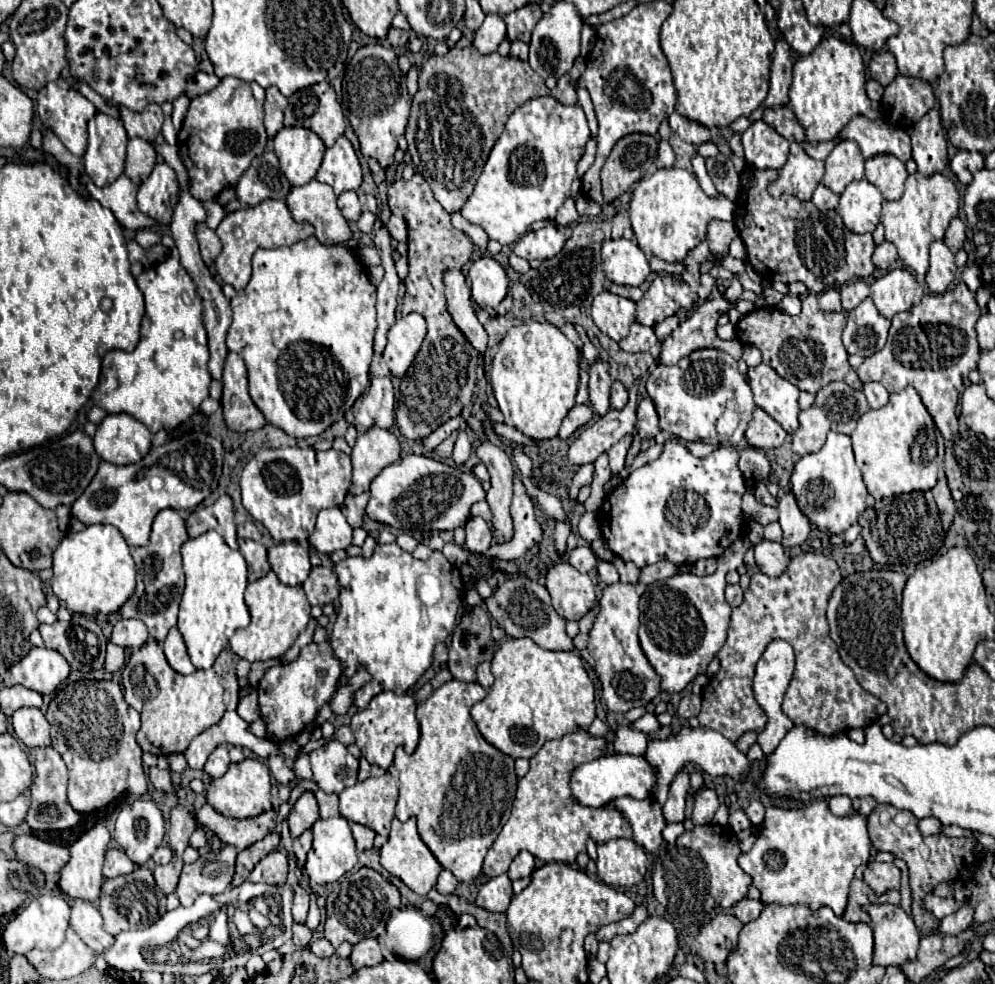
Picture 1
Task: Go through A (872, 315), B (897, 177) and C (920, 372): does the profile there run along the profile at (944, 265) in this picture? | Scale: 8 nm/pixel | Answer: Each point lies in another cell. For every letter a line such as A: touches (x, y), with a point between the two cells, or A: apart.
A: apart
B: apart
C: touches (943, 291)

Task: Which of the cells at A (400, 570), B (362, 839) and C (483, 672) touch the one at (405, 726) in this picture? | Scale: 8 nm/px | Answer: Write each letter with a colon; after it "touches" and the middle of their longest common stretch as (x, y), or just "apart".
A: touches (382, 692)
B: apart
C: apart

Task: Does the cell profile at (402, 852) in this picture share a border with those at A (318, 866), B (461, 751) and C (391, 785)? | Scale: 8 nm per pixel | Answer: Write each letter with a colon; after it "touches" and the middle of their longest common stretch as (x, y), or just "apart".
A: apart
B: touches (421, 838)
C: touches (390, 826)

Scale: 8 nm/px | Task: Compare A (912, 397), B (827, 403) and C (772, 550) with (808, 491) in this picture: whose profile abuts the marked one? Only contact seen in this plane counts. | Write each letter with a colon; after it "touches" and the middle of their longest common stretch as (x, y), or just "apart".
A: touches (857, 465)
B: touches (826, 440)
C: apart

